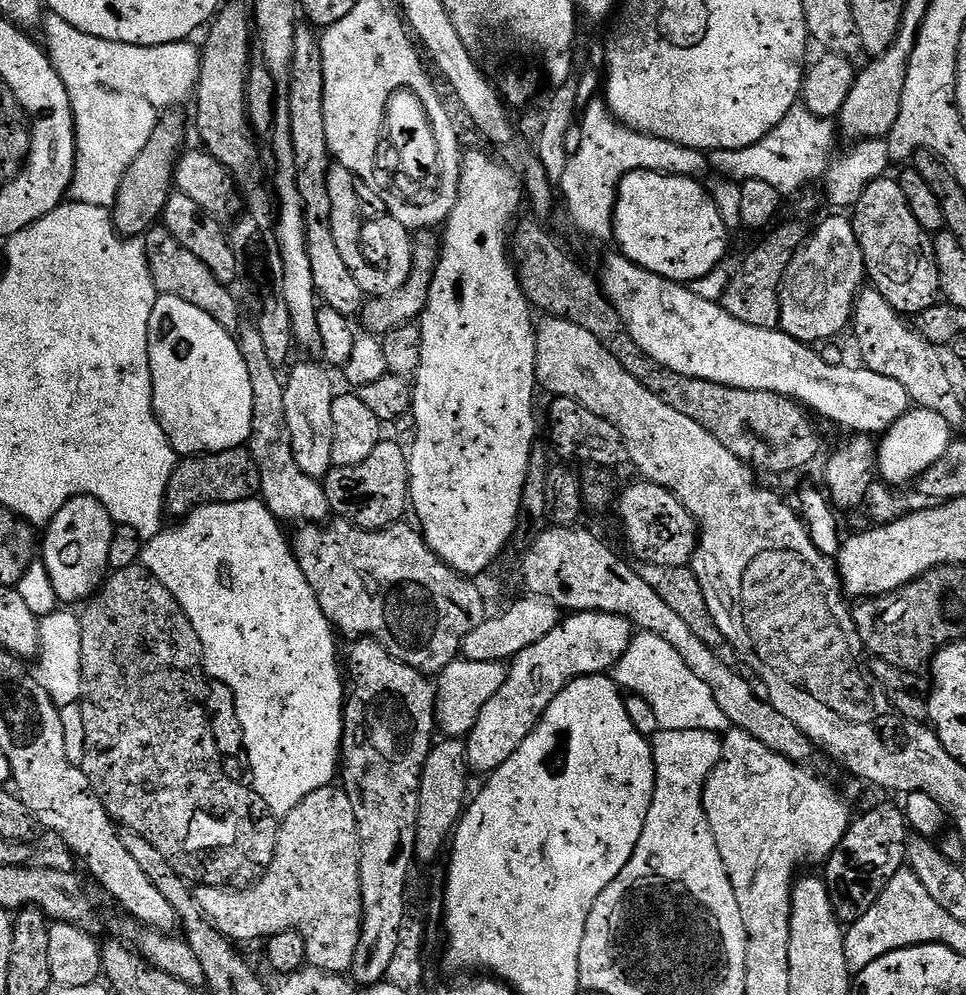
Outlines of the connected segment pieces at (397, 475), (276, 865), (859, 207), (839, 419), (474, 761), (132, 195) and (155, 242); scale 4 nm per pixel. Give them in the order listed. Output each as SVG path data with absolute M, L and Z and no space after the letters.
M388 438L381 439L366 462L345 468L333 467L322 483L328 507L337 517L357 524L359 528L391 528L405 519L404 511L410 508L409 457Z
M329 786L322 790L314 790L314 794L302 798L294 810L290 810L279 821L280 833L274 850L274 858L263 876L247 888L223 888L222 886L210 886L201 884L195 889L196 901L200 909L204 911L204 917L217 928L221 934L227 936L233 942L240 940L267 941L270 936L277 936L283 932L296 932L306 942L307 963L311 967L320 969L321 972L333 974L348 974L352 971L354 954L358 954L358 942L362 934L362 886L360 885L360 839L358 838L358 822L354 818L354 806L350 806L350 798L345 794L343 787Z
M881 178L870 182L858 198L858 202L851 209L850 219L854 226L854 234L858 238L858 246L862 246L864 255L864 270L871 287L890 302L896 312L908 318L919 317L921 312L936 307L940 296L940 283L938 282L938 266L934 262L932 249L932 236L922 226L918 226L918 218L910 214L910 205L906 203L906 194L902 194L899 179Z
M622 254L615 255L606 257L604 269L598 272L600 286L614 310L618 310L630 338L634 338L634 342L638 342L641 350L654 362L680 375L705 379L706 382L720 383L726 387L776 392L801 406L807 406L817 417L825 416L830 423L841 424L848 428L844 430L852 434L883 434L910 410L906 386L894 382L894 378L886 378L886 374L878 374L863 366L848 368L847 363L830 366L830 362L822 362L815 347L790 338L774 328L746 326L746 322L738 322L738 318L729 314L723 303L698 298L688 284L667 280L664 276L630 263Z
M580 612L567 615L554 630L534 646L526 646L512 657L502 688L478 714L472 731L466 737L468 767L473 773L491 774L496 771L538 726L545 710L554 698L572 680L579 676L599 676L615 669L616 663L626 654L634 635L627 617L607 612Z
M165 117L157 124L150 142L146 142L142 154L134 158L118 188L116 202L110 211L117 232L124 238L143 237L163 217L166 202L172 197L176 161L180 159L185 147L184 128L172 118Z
M153 227L143 237L143 241L148 255L150 274L153 276L154 286L159 295L182 298L182 302L190 302L190 306L198 306L198 310L206 310L206 314L210 314L210 318L214 318L218 326L222 326L227 332L239 333L242 327L241 301L238 296L236 301L236 296L232 293L233 289L229 285L218 282L218 278L210 274L206 265L198 262L198 258L194 258L194 254L190 254L190 250L186 250L186 246L182 246L182 242L178 242L178 238L174 238L174 234L168 232L167 228Z

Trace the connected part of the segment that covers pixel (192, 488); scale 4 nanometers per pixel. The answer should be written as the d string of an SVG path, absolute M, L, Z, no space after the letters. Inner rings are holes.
M231 448L225 452L205 452L203 456L189 456L176 465L166 486L164 510L169 517L183 518L201 504L229 504L253 499L260 490L260 471L251 451Z

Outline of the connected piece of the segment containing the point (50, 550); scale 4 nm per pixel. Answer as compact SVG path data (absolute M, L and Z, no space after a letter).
M75 496L54 514L42 532L42 571L54 586L57 601L64 606L76 606L92 599L109 575L110 538L114 521L112 516L92 496Z

